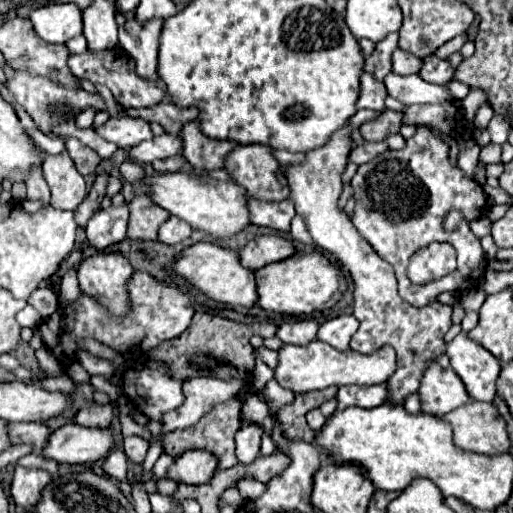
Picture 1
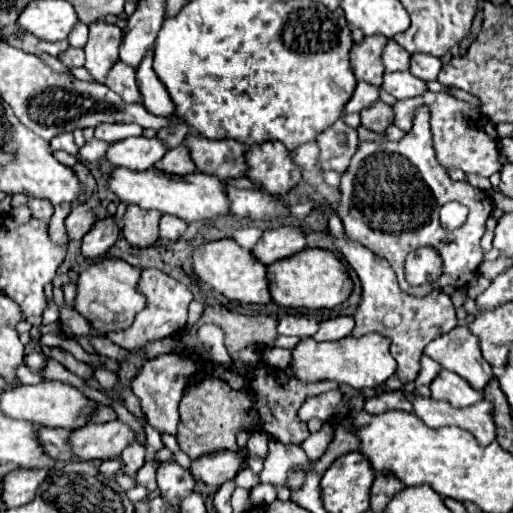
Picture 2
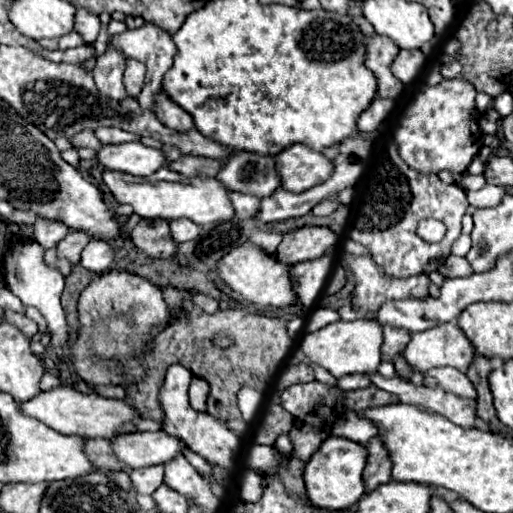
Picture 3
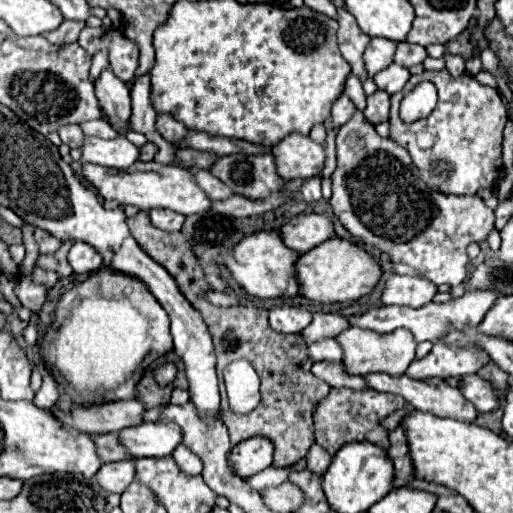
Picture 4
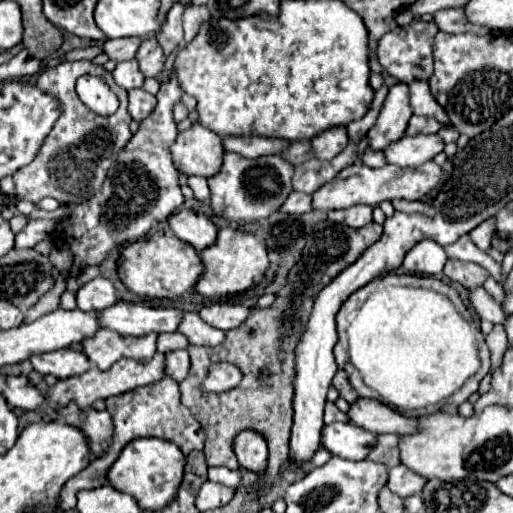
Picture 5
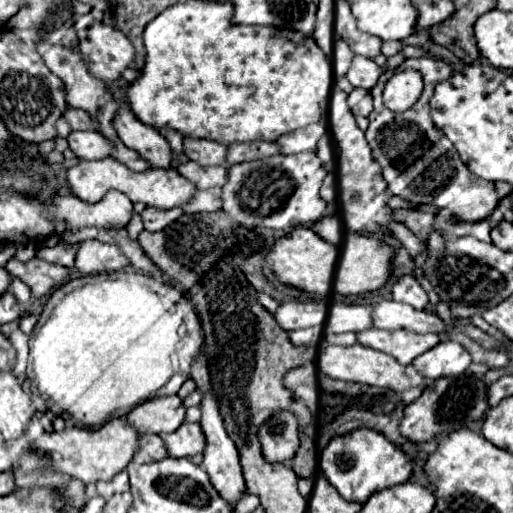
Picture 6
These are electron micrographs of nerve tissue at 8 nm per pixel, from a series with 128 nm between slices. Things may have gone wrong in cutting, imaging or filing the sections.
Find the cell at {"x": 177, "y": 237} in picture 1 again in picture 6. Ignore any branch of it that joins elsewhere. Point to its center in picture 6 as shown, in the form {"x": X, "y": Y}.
{"x": 155, "y": 219}

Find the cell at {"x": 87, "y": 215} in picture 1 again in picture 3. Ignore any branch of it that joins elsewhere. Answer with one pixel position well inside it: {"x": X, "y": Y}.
{"x": 72, "y": 247}

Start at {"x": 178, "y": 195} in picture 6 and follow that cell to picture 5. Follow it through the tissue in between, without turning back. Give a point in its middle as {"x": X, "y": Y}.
{"x": 369, "y": 187}

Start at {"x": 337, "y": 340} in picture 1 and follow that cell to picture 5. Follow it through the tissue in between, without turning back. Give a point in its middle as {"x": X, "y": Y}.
{"x": 198, "y": 334}

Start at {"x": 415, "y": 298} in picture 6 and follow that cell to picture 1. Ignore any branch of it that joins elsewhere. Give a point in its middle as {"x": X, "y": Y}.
{"x": 417, "y": 333}

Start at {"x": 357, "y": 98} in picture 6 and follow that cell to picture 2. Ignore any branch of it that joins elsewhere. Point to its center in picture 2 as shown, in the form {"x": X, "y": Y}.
{"x": 381, "y": 116}

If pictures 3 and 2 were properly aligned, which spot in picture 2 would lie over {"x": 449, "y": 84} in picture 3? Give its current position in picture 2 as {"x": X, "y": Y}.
{"x": 471, "y": 95}

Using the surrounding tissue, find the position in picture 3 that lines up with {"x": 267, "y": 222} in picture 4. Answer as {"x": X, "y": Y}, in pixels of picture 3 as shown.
{"x": 281, "y": 229}

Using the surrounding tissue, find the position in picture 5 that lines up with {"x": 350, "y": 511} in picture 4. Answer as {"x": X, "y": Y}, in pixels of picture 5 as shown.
{"x": 162, "y": 511}

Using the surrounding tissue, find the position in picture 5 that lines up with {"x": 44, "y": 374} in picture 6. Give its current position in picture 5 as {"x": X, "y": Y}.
{"x": 476, "y": 374}

